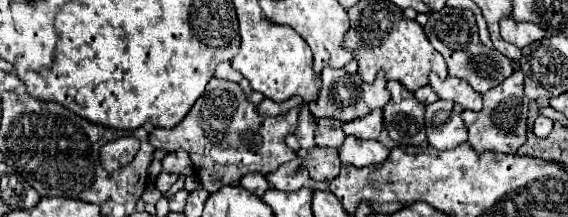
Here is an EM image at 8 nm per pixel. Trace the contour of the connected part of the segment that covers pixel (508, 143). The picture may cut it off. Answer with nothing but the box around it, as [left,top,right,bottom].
[454,70,528,154]

